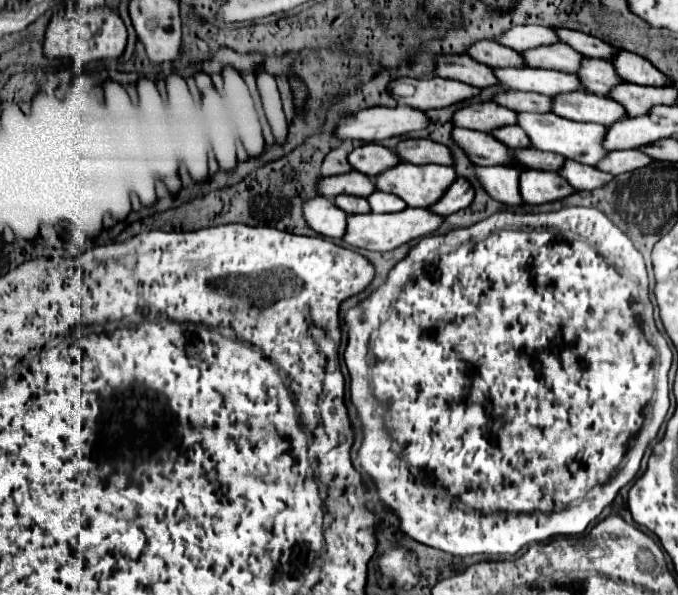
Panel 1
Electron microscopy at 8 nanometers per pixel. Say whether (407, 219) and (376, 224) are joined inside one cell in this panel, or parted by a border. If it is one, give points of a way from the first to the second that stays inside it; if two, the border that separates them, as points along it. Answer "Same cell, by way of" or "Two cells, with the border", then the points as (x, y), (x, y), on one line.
Same cell, by way of (391, 226)

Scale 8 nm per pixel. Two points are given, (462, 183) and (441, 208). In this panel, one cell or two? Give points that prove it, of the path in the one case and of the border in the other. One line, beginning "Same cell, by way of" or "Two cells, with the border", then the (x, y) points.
Same cell, by way of (450, 195)

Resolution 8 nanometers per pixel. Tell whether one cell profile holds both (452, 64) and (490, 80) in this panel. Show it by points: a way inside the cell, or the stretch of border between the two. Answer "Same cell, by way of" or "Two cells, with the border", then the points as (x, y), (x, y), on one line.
Same cell, by way of (470, 71)

